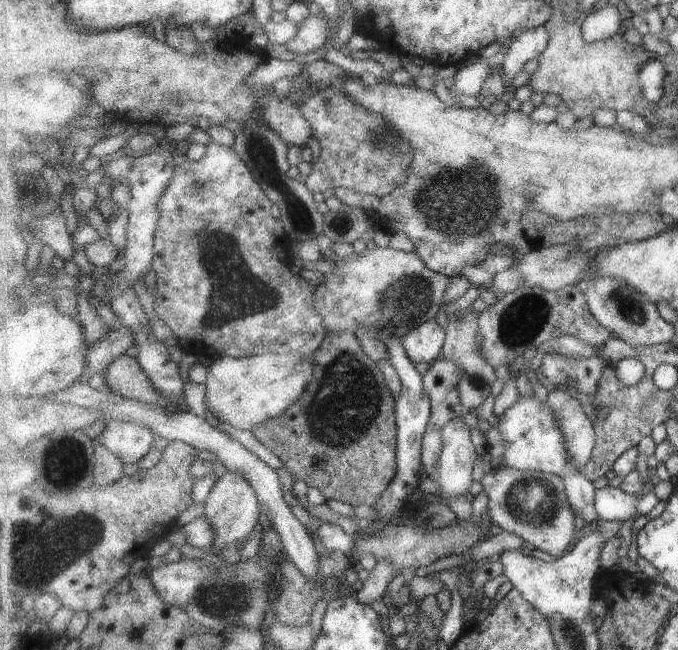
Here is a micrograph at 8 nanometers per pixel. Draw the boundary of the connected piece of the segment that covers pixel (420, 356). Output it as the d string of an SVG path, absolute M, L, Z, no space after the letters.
M440 319L411 326L404 338L408 356L416 363L426 362L430 365L443 357L446 342L446 328Z

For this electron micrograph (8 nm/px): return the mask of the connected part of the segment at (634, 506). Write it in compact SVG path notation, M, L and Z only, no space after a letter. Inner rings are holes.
M604 487L597 492L597 511L600 519L624 522L640 516L648 517L660 504L658 494L626 493L620 487Z

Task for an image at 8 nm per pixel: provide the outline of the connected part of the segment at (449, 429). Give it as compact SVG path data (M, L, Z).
M452 419L443 430L446 440L439 471L433 481L438 484L443 496L468 494L474 484L476 460L484 450L482 441L464 419Z

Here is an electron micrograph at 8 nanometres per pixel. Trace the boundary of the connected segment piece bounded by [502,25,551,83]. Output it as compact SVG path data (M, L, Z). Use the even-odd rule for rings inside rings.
M546 25L540 28L528 29L524 36L512 40L509 45L508 54L503 62L503 72L509 83L518 72L524 70L524 64L528 60L538 61L548 48L551 36Z

